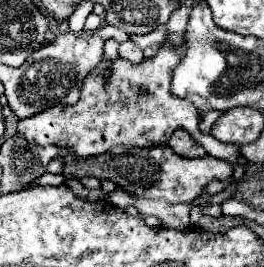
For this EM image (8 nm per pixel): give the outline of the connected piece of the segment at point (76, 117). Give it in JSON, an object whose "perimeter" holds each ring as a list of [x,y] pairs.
{"perimeter":[[[186,44],[180,48],[162,46],[158,56],[152,60],[142,60],[140,64],[130,64],[118,58],[112,64],[110,80],[104,88],[104,64],[94,68],[92,74],[82,84],[82,96],[74,106],[52,106],[50,110],[42,110],[42,114],[34,114],[34,118],[24,118],[18,122],[18,132],[28,140],[38,142],[40,146],[56,144],[60,148],[68,148],[76,154],[76,158],[86,160],[92,156],[100,156],[108,152],[112,146],[150,146],[152,142],[166,144],[174,130],[182,128],[194,136],[204,150],[214,156],[228,160],[247,168],[248,161],[240,154],[236,146],[216,142],[212,134],[202,134],[199,128],[200,114],[190,102],[170,96],[172,70],[180,62],[186,52]]]}

